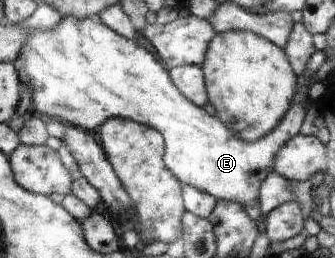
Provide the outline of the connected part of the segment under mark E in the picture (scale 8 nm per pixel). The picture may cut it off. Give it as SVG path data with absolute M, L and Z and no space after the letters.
M63 17L58 25L30 35L21 56L17 64L25 73L26 83L32 93L32 110L86 132L116 118L133 120L150 129L156 129L164 141L164 165L180 183L206 191L218 202L234 202L242 207L256 203L264 179L274 171L275 159L280 149L299 134L307 113L304 101L310 100L309 89L306 89L308 79L299 79L299 91L295 101L279 126L260 140L244 141L232 133L218 117L209 115L204 108L191 102L170 81L171 77L168 77L162 63L158 63L148 49L136 45L134 40L121 37L102 22L96 23L90 18Z

